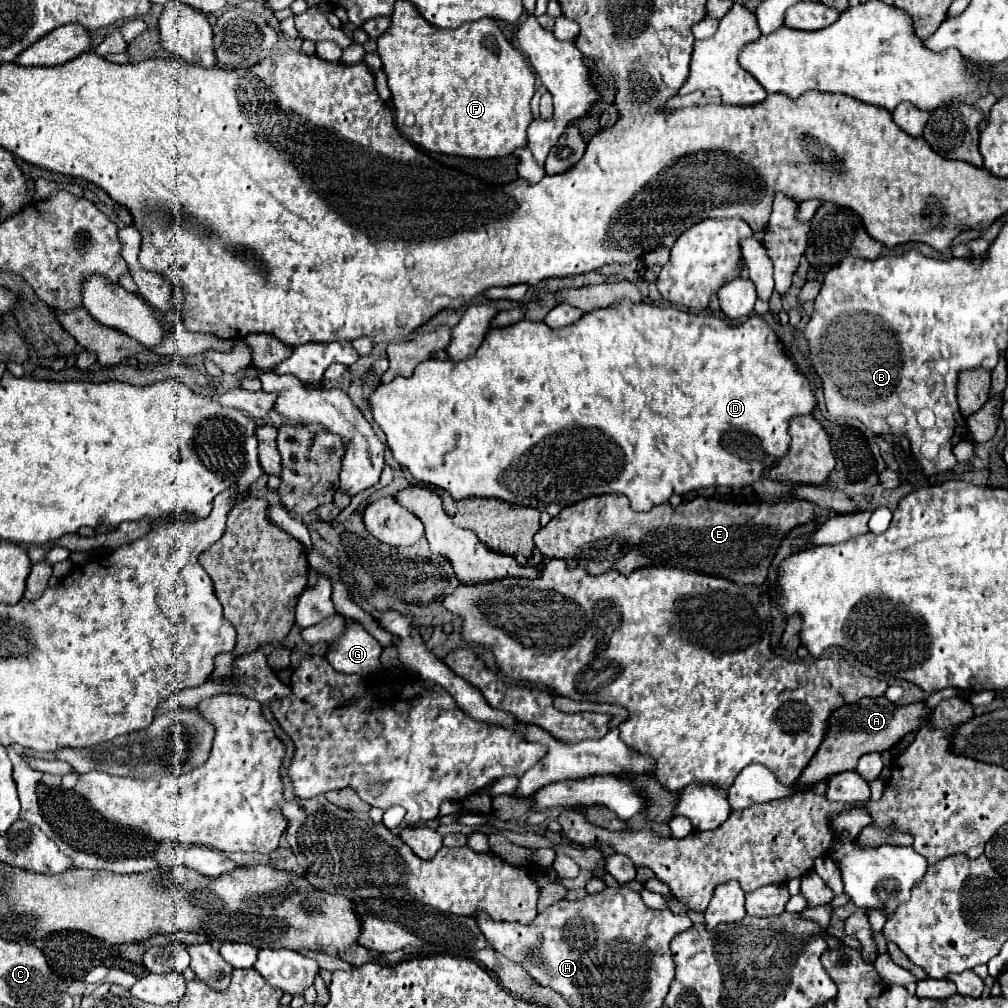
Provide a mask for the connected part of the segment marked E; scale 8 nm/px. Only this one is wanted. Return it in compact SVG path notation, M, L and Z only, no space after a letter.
M610 493L562 509L534 535L534 547L544 557L566 561L568 569L582 567L592 575L612 569L626 575L640 567L670 567L726 577L736 585L762 585L784 535L812 519L812 505L800 499L776 505L732 505L696 497L678 507L662 503L648 513L636 513L624 495Z

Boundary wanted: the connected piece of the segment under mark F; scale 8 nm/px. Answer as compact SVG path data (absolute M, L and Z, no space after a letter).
M396 1L394 5L394 13L392 13L392 23L386 29L386 33L382 33L378 37L378 55L382 59L382 69L388 77L388 87L392 91L392 103L394 103L394 111L396 111L396 125L398 129L414 143L420 145L426 151L432 153L444 153L444 155L462 155L462 157L476 157L476 159L490 159L490 157L506 157L510 155L516 147L524 147L526 145L526 129L532 123L532 113L530 113L530 99L534 95L534 73L530 71L528 63L524 61L524 57L520 55L520 51L516 51L510 41L504 37L504 33L500 31L500 27L484 17L478 21L472 21L468 25L462 25L458 29L438 29L434 25L430 25L424 17L418 15L416 7L410 5L408 1Z

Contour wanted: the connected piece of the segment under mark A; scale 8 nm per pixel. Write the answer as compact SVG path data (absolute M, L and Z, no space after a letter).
M866 697L860 703L842 705L838 711L834 711L828 719L828 729L824 735L822 745L794 783L794 787L806 787L816 785L820 781L826 781L830 775L852 771L856 769L856 763L866 753L882 753L896 745L906 733L920 729L920 717L930 717L930 711L924 707L924 703L912 703L898 707L890 703L886 697Z

